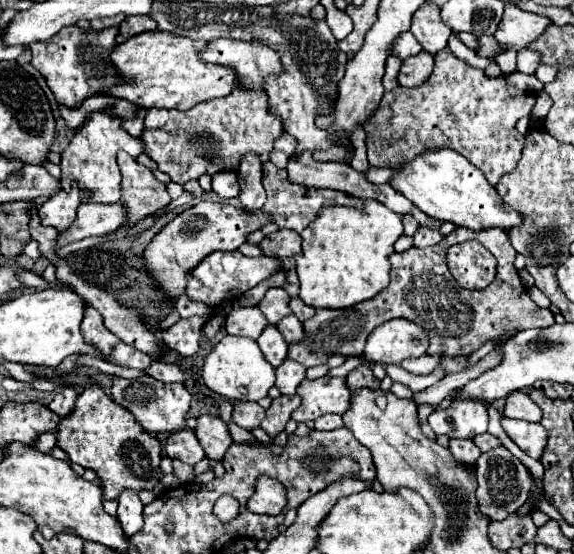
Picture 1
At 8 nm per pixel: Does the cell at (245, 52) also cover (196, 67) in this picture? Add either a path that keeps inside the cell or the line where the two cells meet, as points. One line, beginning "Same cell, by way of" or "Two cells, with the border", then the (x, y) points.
Two cells, with the border (208, 42), (207, 48), (200, 52), (200, 56), (202, 56), (202, 58), (209, 63), (223, 64), (227, 67), (234, 67), (238, 75), (237, 86)

